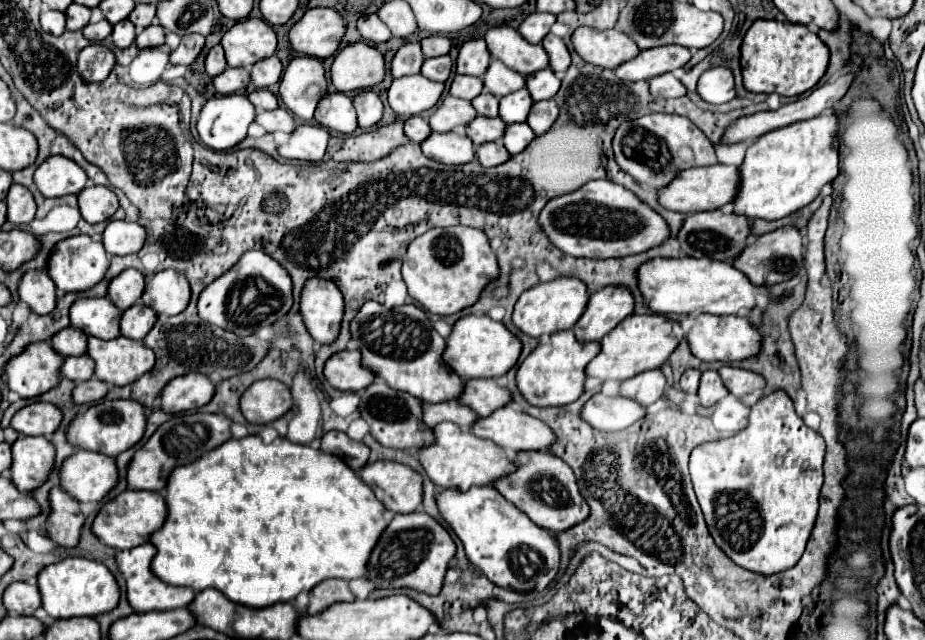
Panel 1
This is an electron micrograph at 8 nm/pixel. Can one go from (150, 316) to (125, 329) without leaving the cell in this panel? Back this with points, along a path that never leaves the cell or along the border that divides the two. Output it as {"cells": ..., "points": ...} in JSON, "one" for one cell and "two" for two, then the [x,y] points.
{"cells":"one","points":[[130,333]]}

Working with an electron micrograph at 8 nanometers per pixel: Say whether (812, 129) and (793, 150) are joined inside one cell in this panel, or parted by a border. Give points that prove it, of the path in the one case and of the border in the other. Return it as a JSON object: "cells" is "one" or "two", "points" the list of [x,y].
{"cells":"one","points":[[807,144]]}

